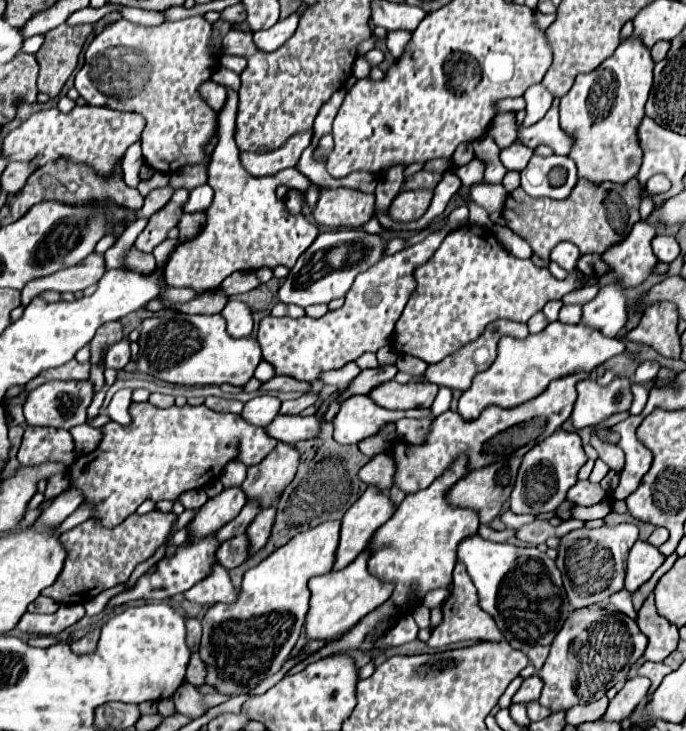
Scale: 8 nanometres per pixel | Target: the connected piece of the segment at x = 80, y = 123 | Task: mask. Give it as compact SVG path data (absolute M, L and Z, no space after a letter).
M75 107L73 113L65 115L59 109L45 109L35 115L31 115L23 125L13 129L5 139L3 139L3 155L9 155L13 161L29 161L29 159L39 159L39 167L45 165L47 161L53 161L57 157L67 157L71 161L85 161L93 165L93 169L101 175L109 175L113 171L113 163L123 157L127 147L135 141L141 139L141 131L145 129L145 119L139 113L119 113L111 111L105 107Z

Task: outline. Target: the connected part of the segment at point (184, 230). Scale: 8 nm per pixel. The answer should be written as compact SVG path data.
M197 211L197 213L184 213L178 223L180 242L193 239L199 231L201 225L205 225L205 211Z

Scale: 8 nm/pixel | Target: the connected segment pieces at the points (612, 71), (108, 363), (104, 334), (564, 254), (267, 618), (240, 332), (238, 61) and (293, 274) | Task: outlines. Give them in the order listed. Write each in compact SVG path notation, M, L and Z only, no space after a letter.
M627 37L621 41L615 53L607 57L607 61L603 61L595 71L591 71L589 75L577 75L575 85L561 99L559 121L567 133L575 135L575 145L569 151L569 157L577 163L579 177L585 177L593 183L601 183L601 181L625 183L639 173L643 151L637 141L637 127L639 127L637 123L641 123L641 119L645 117L643 107L647 103L653 85L653 65L655 61L651 57L651 49L645 49L645 45L637 41L637 37Z
M115 345L107 351L105 355L105 367L113 367L113 369L123 369L131 359L131 351L129 345Z
M113 321L101 325L95 337L89 341L91 347L91 363L101 363L105 351L123 339L123 329L120 321Z
M561 241L553 251L551 251L551 261L559 263L563 269L573 271L577 265L577 259L581 257L577 245L569 243L569 241Z
M325 521L295 535L243 575L235 603L217 603L205 611L199 647L201 661L207 669L205 685L215 687L217 693L227 697L245 695L283 667L303 631L305 613L309 609L307 581L331 571L339 529L341 521Z
M229 301L225 305L225 309L221 311L221 315L227 321L227 333L233 335L235 339L239 337L249 337L253 331L253 317L251 311L245 303L239 301Z
M223 55L221 57L221 65L231 69L231 71L235 71L235 73L241 73L245 69L247 61L245 61L245 57L239 57L239 55Z
M339 229L323 231L311 243L311 247L301 253L295 267L289 271L285 283L279 287L277 297L281 303L293 303L299 307L309 307L317 303L329 303L337 297L345 297L355 277L367 271L385 255L387 241L381 235L371 235L361 229Z

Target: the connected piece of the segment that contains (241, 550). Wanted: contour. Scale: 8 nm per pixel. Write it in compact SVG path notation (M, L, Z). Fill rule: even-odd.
M245 535L233 537L233 539L229 539L229 541L219 545L219 549L217 549L217 561L225 569L239 567L247 559L247 547L249 547L249 543L247 543Z

